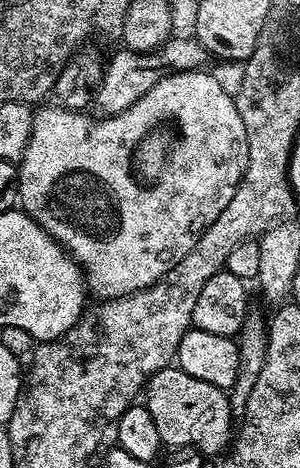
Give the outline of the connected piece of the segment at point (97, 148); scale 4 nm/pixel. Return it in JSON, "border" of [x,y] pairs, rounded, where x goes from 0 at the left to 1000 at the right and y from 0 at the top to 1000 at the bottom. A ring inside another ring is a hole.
{"border":[[[633,147],[613,156],[563,156],[533,162],[530,173],[510,177],[510,186],[497,186],[497,194],[483,194],[483,203],[470,203],[470,212],[457,212],[457,220],[443,220],[443,229],[373,250],[330,250],[327,254],[313,248],[287,250],[293,246],[287,239],[217,233],[193,220],[147,222],[130,229],[147,229],[147,233],[120,231],[113,235],[110,280],[97,288],[97,306],[83,314],[83,331],[57,346],[63,355],[63,438],[77,453],[97,457],[263,564],[277,579],[280,603],[307,637],[370,643],[380,635],[413,635],[500,609],[520,609],[577,568],[603,562],[603,553],[617,553],[617,545],[630,545],[630,536],[643,536],[643,528],[663,517],[677,496],[717,474],[723,459],[737,459],[737,451],[750,451],[750,442],[763,442],[763,425],[777,425],[783,404],[817,374],[817,357],[830,348],[830,306],[817,288],[817,263],[803,263],[803,237],[790,237],[780,205],[763,190],[757,199],[753,186],[710,158],[690,154],[677,147]],[[540,259],[573,259],[597,274],[597,295],[587,297],[583,310],[577,301],[567,312],[553,359],[527,385],[513,391],[480,391],[457,382],[443,368],[450,321],[477,299],[500,295],[530,276],[527,267]]]}

